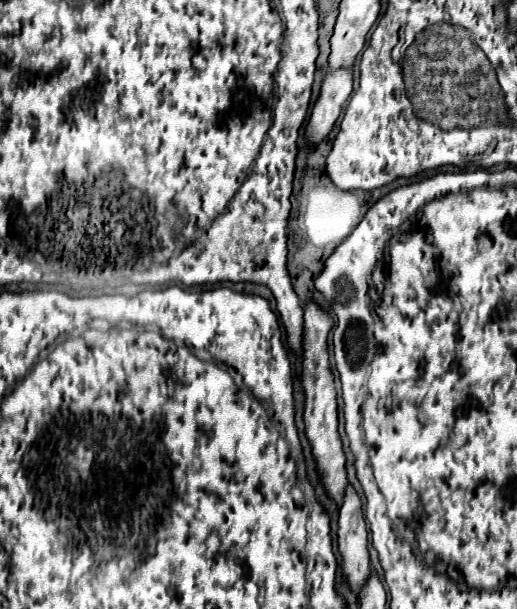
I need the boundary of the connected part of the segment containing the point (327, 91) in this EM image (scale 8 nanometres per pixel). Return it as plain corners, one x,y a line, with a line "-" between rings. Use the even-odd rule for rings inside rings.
342,67
342,69
330,71
324,77
320,97
316,99
316,103
312,107
312,115
310,115
310,121
306,127
310,145
318,145
330,133
334,121
340,115
344,101
352,93
352,77
354,77
352,67

